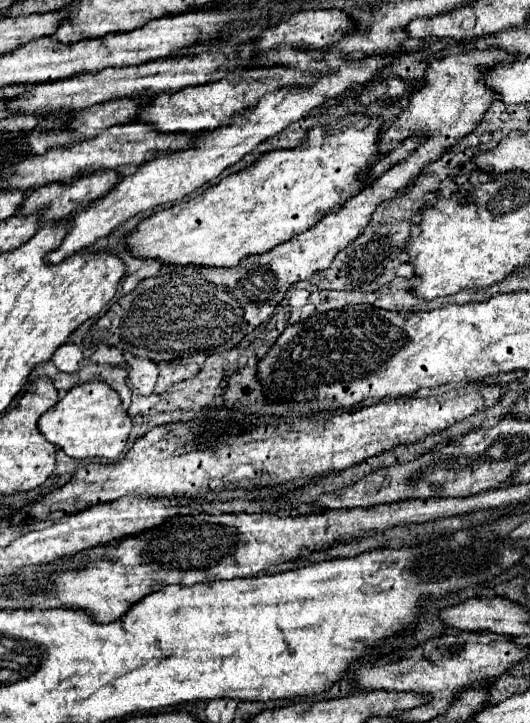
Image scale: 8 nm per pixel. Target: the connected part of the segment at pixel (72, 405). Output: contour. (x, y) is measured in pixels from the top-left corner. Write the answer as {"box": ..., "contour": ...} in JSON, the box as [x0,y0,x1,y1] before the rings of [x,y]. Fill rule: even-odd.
{"box":[38,382,132,462],"contour":[[[84,382],[74,386],[54,408],[40,416],[38,430],[48,438],[48,442],[72,458],[106,458],[112,462],[122,454],[132,422],[120,402],[118,392],[104,382]]]}

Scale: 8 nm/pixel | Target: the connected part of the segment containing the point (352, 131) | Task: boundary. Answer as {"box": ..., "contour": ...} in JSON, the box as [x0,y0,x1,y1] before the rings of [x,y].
{"box":[126,114,422,266],"contour":[[[362,114],[344,116],[334,122],[326,132],[318,126],[308,132],[302,148],[294,150],[274,150],[262,154],[246,170],[222,178],[216,186],[210,186],[190,202],[176,204],[172,208],[160,210],[148,218],[144,218],[126,238],[126,250],[136,258],[150,258],[164,264],[196,264],[196,266],[236,266],[242,258],[252,254],[270,252],[274,246],[290,240],[292,236],[312,228],[324,214],[340,210],[340,206],[352,198],[364,184],[358,180],[358,172],[368,170],[368,180],[384,174],[394,164],[402,162],[416,146],[420,146],[422,136],[412,136],[404,140],[394,152],[380,156],[378,150],[380,136],[380,120],[368,118]]]}

